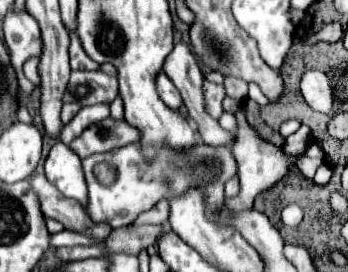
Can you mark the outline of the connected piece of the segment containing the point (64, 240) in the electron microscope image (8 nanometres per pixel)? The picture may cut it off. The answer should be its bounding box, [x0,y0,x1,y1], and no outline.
[50,231,102,247]

